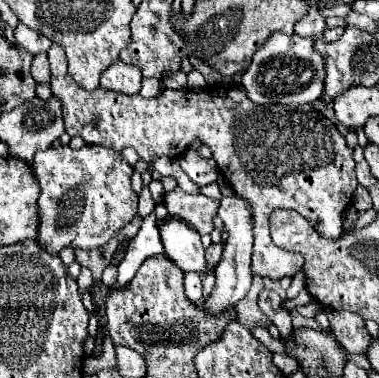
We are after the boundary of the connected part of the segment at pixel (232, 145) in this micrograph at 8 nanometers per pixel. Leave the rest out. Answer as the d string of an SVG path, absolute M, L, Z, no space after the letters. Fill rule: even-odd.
M56 43L48 51L48 61L52 69L50 89L52 89L52 95L62 101L62 117L64 117L66 133L70 137L80 135L88 145L104 145L114 151L122 151L124 147L134 147L140 159L146 161L148 165L160 157L178 158L186 147L192 145L192 141L208 143L224 179L230 183L230 187L234 187L234 191L238 191L238 195L246 195L246 199L250 199L250 205L254 207L254 249L252 249L254 275L280 281L282 277L292 277L303 266L302 255L281 249L272 242L268 219L274 209L296 209L310 221L316 233L326 239L338 239L342 235L344 211L352 203L354 189L358 187L352 149L346 147L346 141L338 133L334 123L328 121L312 105L296 105L296 107L294 105L256 105L256 103L250 103L250 99L246 99L246 91L242 91L242 87L206 87L200 91L162 89L152 99L146 99L142 95L108 93L108 91L102 91L100 87L86 91L68 75L66 55L62 47L58 47ZM258 141L264 141L264 147L256 149L254 145ZM260 175L262 179L270 179L268 183L266 181L262 183L266 185L264 189L258 187Z

